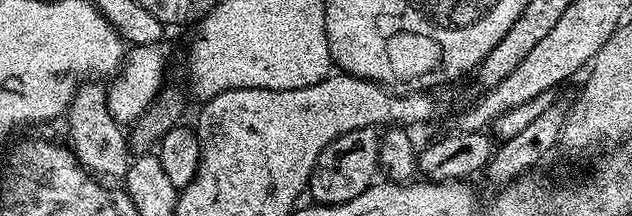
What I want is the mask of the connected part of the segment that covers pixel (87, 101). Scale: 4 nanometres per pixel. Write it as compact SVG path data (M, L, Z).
M86 82L76 89L66 113L70 147L79 162L101 183L119 187L128 173L132 160L130 143L125 129L109 112L107 89L98 82Z

